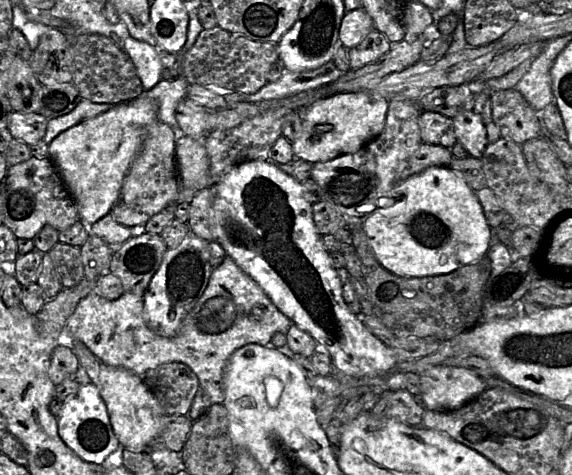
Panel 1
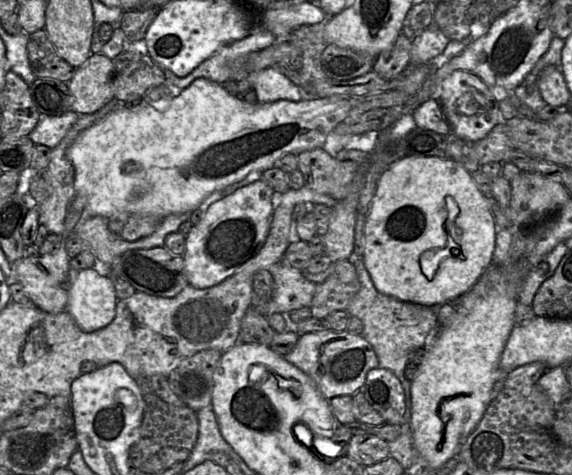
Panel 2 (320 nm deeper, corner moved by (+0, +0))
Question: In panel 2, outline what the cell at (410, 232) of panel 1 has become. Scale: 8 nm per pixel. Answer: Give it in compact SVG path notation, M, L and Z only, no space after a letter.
M405 156L378 181L364 225L361 260L381 294L437 308L467 293L492 263L496 232L490 204L461 164L449 158Z

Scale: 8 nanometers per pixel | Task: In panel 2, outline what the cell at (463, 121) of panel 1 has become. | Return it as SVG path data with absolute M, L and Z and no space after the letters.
M455 70L440 85L439 102L451 131L469 143L484 138L502 120L499 101L499 94L472 72Z

